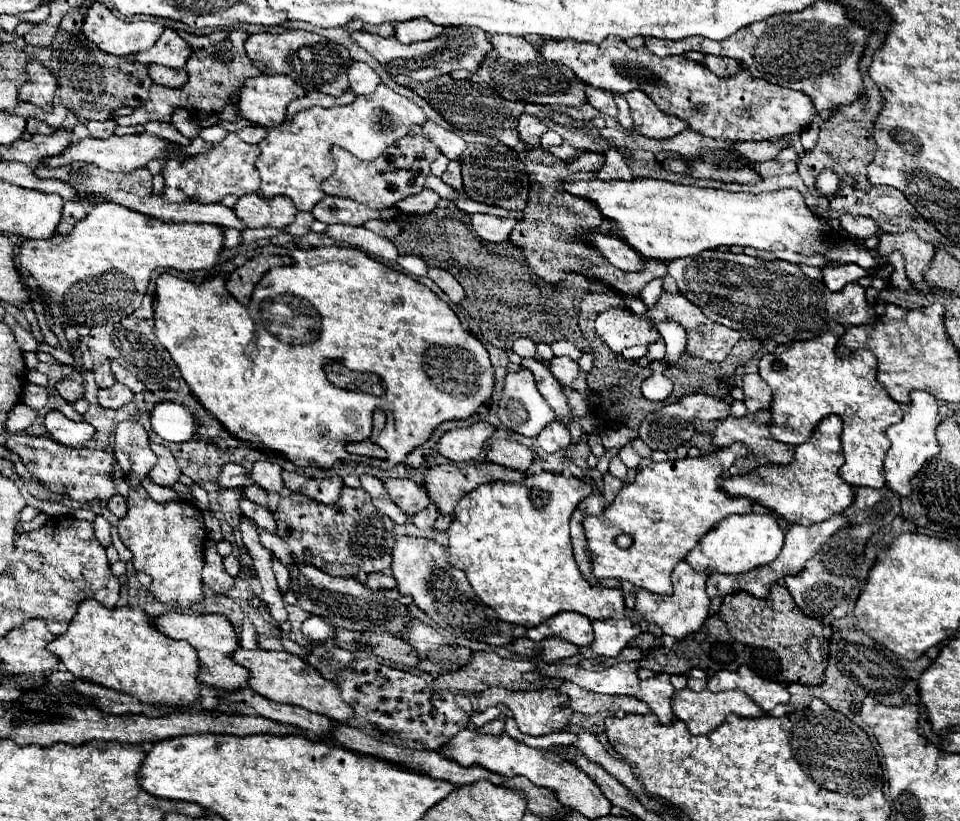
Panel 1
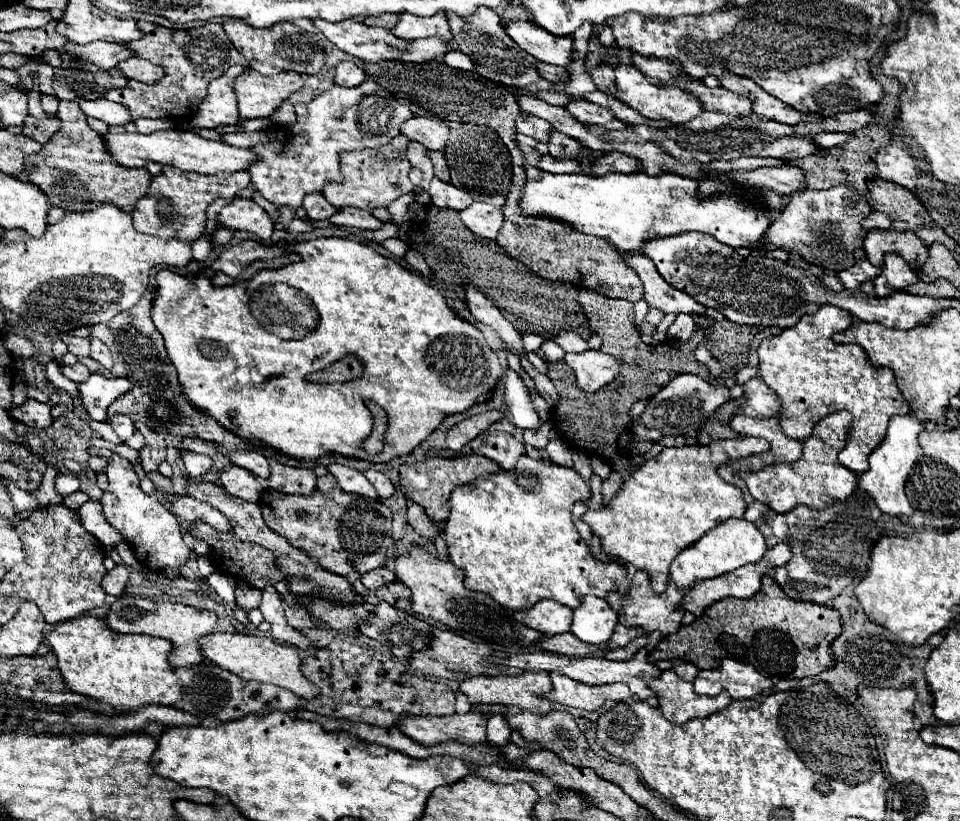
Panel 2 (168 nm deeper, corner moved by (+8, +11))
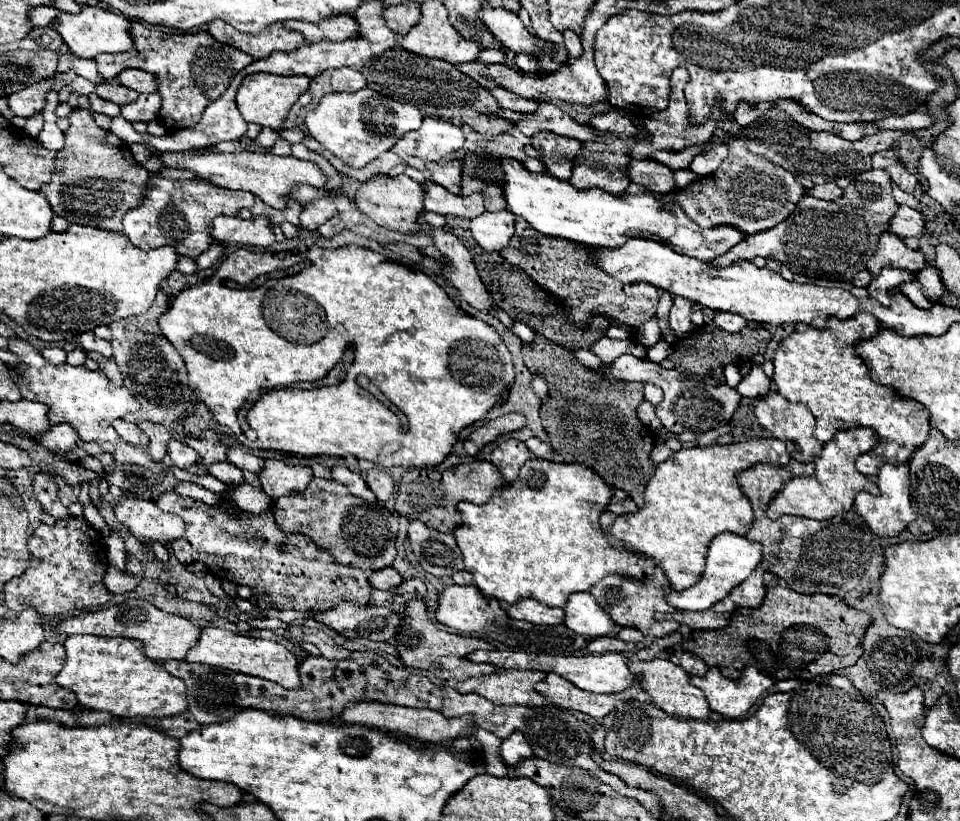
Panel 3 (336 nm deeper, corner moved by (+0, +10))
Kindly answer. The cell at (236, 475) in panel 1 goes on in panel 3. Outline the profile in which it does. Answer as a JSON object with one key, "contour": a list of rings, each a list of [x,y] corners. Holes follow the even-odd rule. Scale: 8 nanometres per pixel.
{"contour":[[[178,440],[168,442],[168,456],[172,458],[172,464],[178,468],[188,468],[192,464],[198,464],[198,460],[200,460],[200,456],[192,448],[188,448],[186,444],[182,444]]]}

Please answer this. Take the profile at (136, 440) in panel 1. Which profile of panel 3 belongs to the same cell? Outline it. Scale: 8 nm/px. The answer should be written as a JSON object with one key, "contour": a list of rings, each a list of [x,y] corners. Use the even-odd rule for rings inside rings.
{"contour":[[[114,420],[112,426],[124,442],[130,442],[130,444],[142,446],[142,448],[148,446],[148,436],[144,436],[144,432],[140,432],[140,428],[136,424],[126,422],[126,420]]]}

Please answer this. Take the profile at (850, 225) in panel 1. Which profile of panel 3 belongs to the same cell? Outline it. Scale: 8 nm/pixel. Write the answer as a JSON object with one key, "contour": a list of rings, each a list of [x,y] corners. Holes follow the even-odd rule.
{"contour":[[[900,206],[896,216],[892,218],[890,232],[900,236],[900,238],[906,238],[906,236],[924,236],[926,220],[922,218],[922,214],[918,210],[912,210],[908,206]]]}

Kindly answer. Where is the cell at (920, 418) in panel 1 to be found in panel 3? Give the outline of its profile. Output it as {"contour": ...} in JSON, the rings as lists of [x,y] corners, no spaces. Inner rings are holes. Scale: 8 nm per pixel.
{"contour":[[[906,464],[882,466],[880,472],[878,472],[876,484],[880,488],[880,496],[872,496],[872,494],[860,492],[856,496],[856,502],[854,502],[854,512],[864,520],[864,524],[868,526],[868,530],[876,538],[898,536],[900,532],[904,532],[908,528],[910,522],[916,520],[916,514],[910,508],[910,476],[908,476],[908,466]]]}

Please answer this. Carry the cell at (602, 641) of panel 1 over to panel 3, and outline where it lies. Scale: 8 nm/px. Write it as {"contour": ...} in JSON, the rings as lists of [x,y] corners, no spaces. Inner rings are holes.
{"contour":[[[574,592],[564,606],[564,626],[580,636],[598,638],[610,634],[616,624],[606,612],[602,612],[588,592]]]}

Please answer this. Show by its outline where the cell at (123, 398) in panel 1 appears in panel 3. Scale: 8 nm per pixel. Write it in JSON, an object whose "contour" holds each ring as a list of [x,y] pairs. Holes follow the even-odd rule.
{"contour":[[[18,338],[8,340],[8,350],[20,360],[18,366],[8,366],[8,372],[18,384],[22,398],[46,404],[50,426],[66,422],[78,432],[82,442],[116,442],[118,434],[112,428],[112,420],[140,410],[140,404],[130,390],[126,386],[114,386],[102,370],[88,370],[86,366],[74,368],[66,362],[54,366],[46,362],[34,346]]]}

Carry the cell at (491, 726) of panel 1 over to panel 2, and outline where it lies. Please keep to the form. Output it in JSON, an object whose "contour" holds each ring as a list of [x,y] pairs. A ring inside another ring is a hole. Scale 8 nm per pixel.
{"contour":[[[494,713],[488,717],[488,741],[492,745],[504,745],[510,739],[510,725],[504,715]]]}

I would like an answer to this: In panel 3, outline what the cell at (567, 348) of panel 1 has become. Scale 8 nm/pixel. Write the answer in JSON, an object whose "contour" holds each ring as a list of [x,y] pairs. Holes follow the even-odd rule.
{"contour":[[[608,336],[600,338],[590,350],[592,350],[602,362],[606,362],[606,364],[614,362],[614,360],[616,360],[618,356],[622,356],[622,354],[632,354],[632,356],[636,356],[636,358],[640,358],[640,360],[646,358],[646,348],[644,348],[640,342],[636,342],[636,340],[612,340],[612,338],[608,338]]]}

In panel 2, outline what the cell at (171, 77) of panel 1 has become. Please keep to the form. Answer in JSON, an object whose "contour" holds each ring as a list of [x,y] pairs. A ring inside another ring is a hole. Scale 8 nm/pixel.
{"contour":[[[132,57],[132,59],[126,59],[124,63],[118,65],[118,69],[128,77],[128,79],[136,79],[136,81],[142,81],[142,83],[156,83],[164,77],[164,69],[160,69],[158,65],[146,61],[146,59],[140,59],[140,57]]]}

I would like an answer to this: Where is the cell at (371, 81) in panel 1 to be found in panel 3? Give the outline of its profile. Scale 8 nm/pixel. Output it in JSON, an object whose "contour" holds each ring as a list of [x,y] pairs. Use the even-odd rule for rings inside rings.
{"contour":[[[336,68],[332,72],[332,90],[334,92],[358,92],[366,88],[366,78],[362,72],[352,68]]]}

